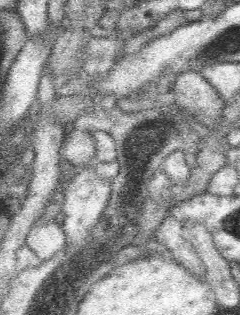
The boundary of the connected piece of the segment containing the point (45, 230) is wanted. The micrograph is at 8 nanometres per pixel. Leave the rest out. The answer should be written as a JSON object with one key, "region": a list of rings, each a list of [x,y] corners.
{"region":[[[38,219],[26,239],[26,245],[42,259],[52,259],[58,251],[66,247],[66,233],[56,221],[42,221]]]}

